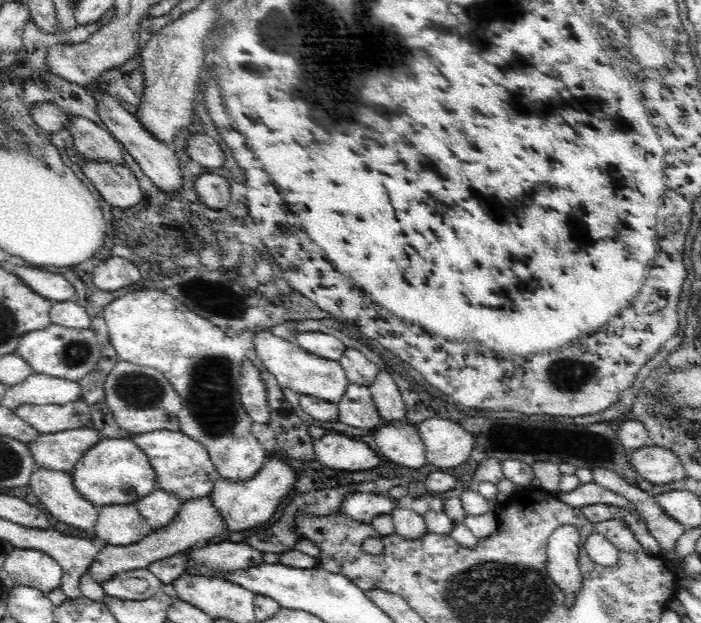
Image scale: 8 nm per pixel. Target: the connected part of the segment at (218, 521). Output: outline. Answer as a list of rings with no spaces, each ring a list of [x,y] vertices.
[[[211,494],[184,501],[179,511],[168,526],[154,530],[137,543],[128,546],[103,545],[98,556],[95,556],[94,562],[91,562],[89,573],[93,574],[99,583],[104,582],[124,570],[146,569],[150,562],[185,552],[202,543],[216,541],[227,534],[228,525],[224,521],[224,516],[220,515],[220,511],[214,507]]]

